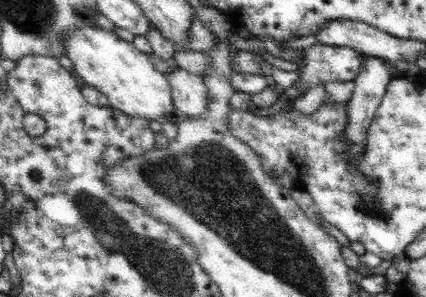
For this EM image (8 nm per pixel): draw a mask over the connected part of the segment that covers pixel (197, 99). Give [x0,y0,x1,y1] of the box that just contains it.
[166,67,208,117]

